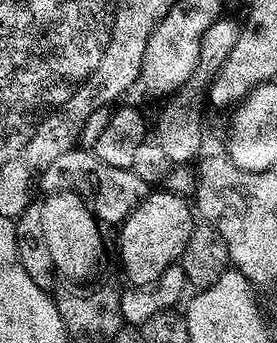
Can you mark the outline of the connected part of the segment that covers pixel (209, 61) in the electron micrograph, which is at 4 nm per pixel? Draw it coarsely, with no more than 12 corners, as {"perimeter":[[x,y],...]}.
{"perimeter":[[221,17],[202,33],[200,60],[178,104],[154,129],[174,165],[201,154],[203,94],[234,50],[241,24]]}

